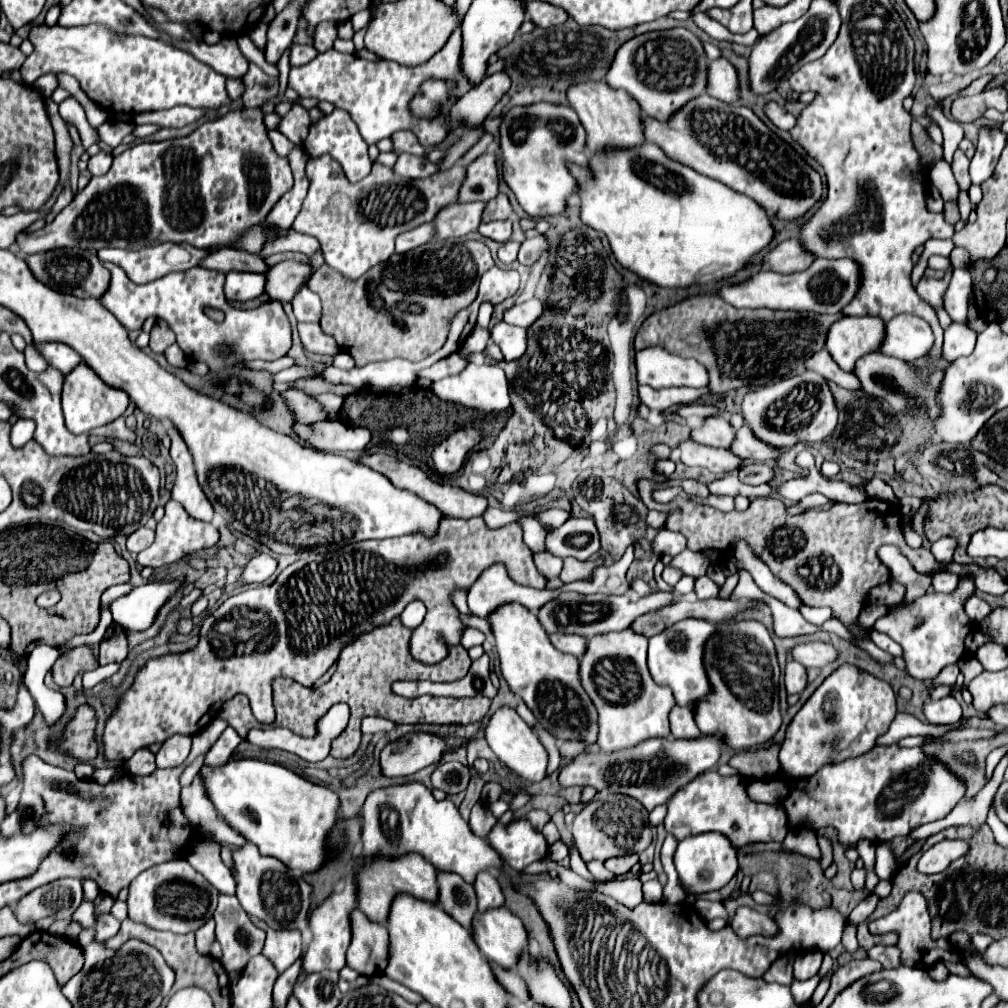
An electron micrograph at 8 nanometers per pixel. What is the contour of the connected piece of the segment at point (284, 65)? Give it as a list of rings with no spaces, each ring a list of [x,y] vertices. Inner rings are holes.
[[[290,48],[284,52],[282,58],[280,58],[280,62],[278,62],[277,66],[279,69],[279,90],[278,97],[282,98],[285,94],[287,84],[288,84],[288,75],[290,71],[290,62],[289,62]]]

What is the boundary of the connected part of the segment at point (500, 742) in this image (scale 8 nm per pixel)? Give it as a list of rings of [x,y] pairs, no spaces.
[[[500,708],[488,722],[486,728],[486,742],[498,756],[498,760],[512,770],[516,776],[528,780],[528,782],[542,782],[548,774],[548,752],[538,740],[538,736],[532,732],[532,728],[516,714],[514,708]]]

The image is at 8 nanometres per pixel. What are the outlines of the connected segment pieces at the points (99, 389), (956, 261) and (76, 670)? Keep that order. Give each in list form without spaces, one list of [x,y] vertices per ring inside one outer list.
[[[80,362],[70,374],[64,376],[62,410],[64,410],[64,418],[66,418],[66,428],[72,434],[86,434],[92,428],[110,424],[112,420],[116,420],[124,414],[128,402],[130,402],[128,394],[104,384],[104,380],[100,380],[100,376],[84,362]]]
[[[955,247],[950,254],[950,260],[955,269],[964,269],[970,265],[970,256],[964,248]]]
[[[84,644],[84,646],[76,646],[76,648],[62,652],[52,668],[52,676],[54,676],[56,686],[70,686],[74,682],[76,674],[84,674],[98,666],[100,664],[98,664],[98,658],[94,656],[92,648],[88,644]]]

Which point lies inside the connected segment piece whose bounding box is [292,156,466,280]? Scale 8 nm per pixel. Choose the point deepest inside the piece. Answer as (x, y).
(356, 224)

